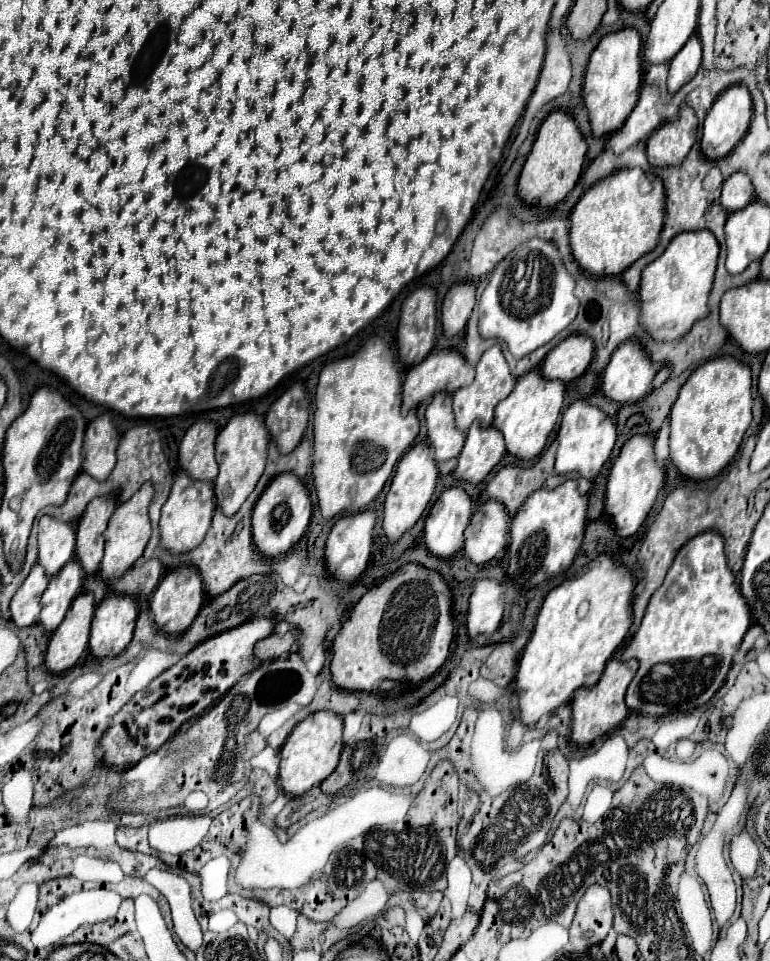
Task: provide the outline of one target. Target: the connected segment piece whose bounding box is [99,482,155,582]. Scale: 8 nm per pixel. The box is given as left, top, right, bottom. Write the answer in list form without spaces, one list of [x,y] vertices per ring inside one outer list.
[[[147,482],[141,486],[141,490],[127,502],[119,504],[109,520],[109,526],[105,530],[105,556],[99,568],[99,576],[103,578],[103,582],[107,580],[115,580],[115,576],[123,576],[123,572],[127,572],[127,568],[131,568],[135,564],[135,560],[143,554],[145,544],[149,542],[151,536],[151,524],[149,524],[149,516],[147,516],[147,508],[153,500],[153,486]]]

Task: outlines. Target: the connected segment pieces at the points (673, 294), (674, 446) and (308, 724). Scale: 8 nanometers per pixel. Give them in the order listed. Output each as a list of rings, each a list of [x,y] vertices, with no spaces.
[[[695,230],[677,234],[665,252],[643,270],[639,284],[639,324],[643,324],[645,332],[653,340],[679,340],[691,330],[695,320],[701,320],[709,314],[707,300],[713,288],[717,258],[719,242],[715,240],[713,232]]]
[[[731,356],[701,364],[683,384],[671,410],[671,460],[677,470],[695,480],[715,478],[737,454],[751,424],[751,370]]]
[[[321,710],[305,720],[301,720],[287,742],[281,748],[281,764],[279,764],[279,786],[287,796],[301,796],[313,786],[321,784],[337,766],[341,748],[343,748],[343,718],[335,712]]]

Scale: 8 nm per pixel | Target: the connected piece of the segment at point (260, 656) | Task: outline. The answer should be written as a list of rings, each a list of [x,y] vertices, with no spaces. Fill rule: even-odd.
[[[291,632],[287,634],[271,634],[267,636],[263,642],[255,644],[255,658],[259,662],[265,662],[265,660],[275,660],[283,654],[289,652],[289,648],[295,644],[295,636]]]

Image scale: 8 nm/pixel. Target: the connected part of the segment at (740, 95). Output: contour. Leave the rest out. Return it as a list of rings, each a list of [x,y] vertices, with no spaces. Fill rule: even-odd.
[[[735,84],[729,86],[711,106],[709,114],[705,116],[703,122],[703,138],[701,138],[701,150],[709,160],[719,160],[723,156],[727,156],[737,142],[745,136],[747,128],[749,128],[749,120],[753,114],[753,102],[751,102],[751,94],[747,90],[745,84]]]

